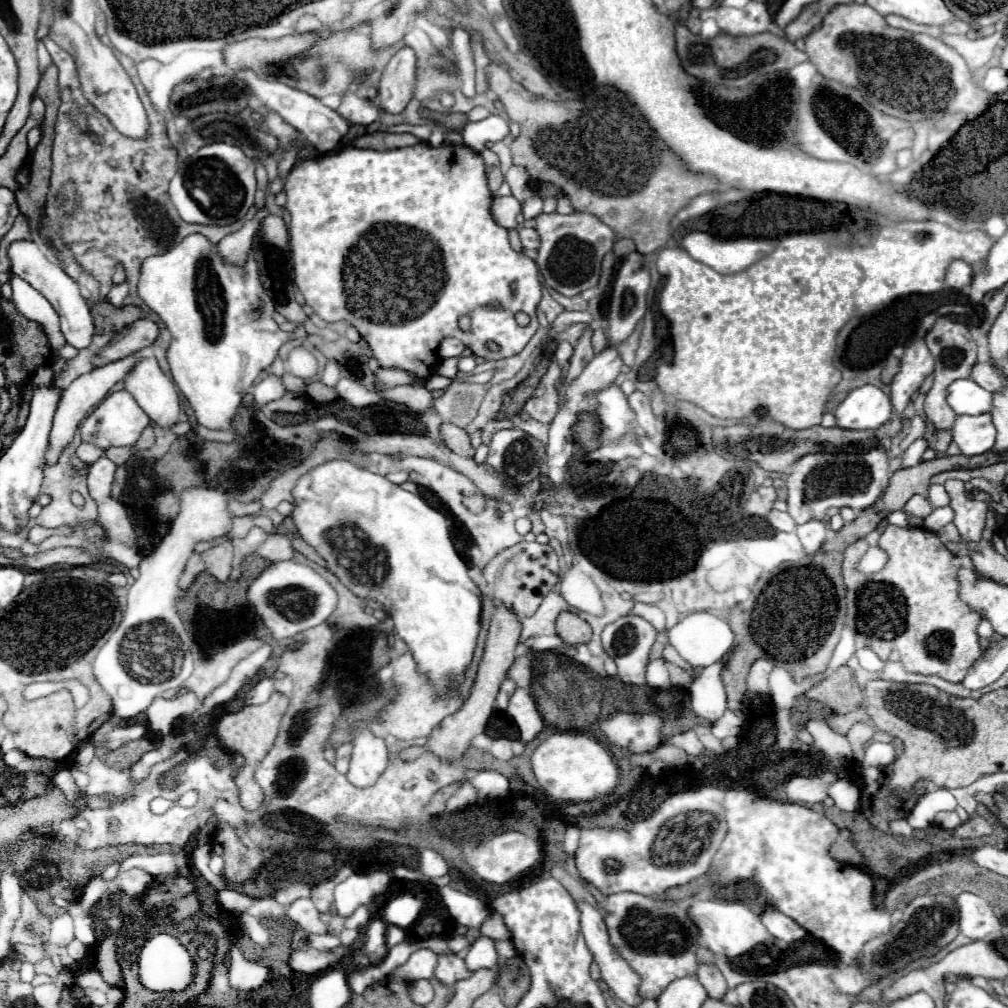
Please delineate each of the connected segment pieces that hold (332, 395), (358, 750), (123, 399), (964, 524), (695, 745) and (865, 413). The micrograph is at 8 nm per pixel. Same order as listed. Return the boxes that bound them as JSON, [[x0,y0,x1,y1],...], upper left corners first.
[[307,382,337,404],[347,728,389,788],[81,390,151,450],[945,480,989,542],[669,730,703,754],[835,386,891,430]]

